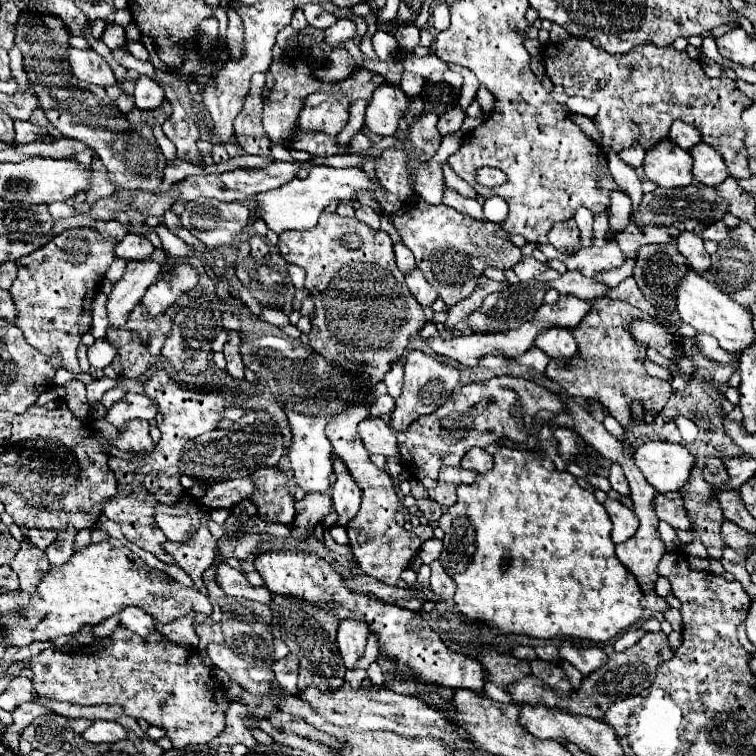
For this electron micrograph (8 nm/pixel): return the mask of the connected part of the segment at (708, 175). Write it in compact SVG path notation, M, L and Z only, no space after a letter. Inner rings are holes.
M701 142L701 144L693 146L689 150L689 154L693 156L693 176L697 182L701 182L705 186L715 186L729 176L725 172L725 164L723 164L721 156L715 152L713 146Z

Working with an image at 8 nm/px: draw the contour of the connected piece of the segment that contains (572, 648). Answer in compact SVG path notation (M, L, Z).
M563 640L559 646L559 656L561 660L571 662L581 674L587 676L587 672L593 672L605 664L607 656L599 646L581 646L579 642Z

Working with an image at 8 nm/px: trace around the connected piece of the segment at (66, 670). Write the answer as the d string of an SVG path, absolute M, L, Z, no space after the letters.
M117 626L115 632L105 638L105 642L97 640L71 652L49 648L33 656L29 662L33 670L33 688L39 696L67 700L83 706L121 704L125 714L137 720L145 718L149 724L165 730L165 736L173 742L173 750L181 750L191 744L207 744L211 738L225 730L225 714L231 706L231 700L227 698L227 690L211 676L213 666L205 664L195 648L183 648L165 638L161 632L139 636L123 626Z

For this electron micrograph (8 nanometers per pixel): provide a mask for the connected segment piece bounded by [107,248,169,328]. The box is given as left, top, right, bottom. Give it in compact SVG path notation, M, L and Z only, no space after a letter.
M155 248L145 260L127 262L123 278L113 286L107 300L109 326L121 328L121 324L125 324L125 316L129 316L129 312L141 302L145 290L161 278L167 258L169 252L165 248Z

